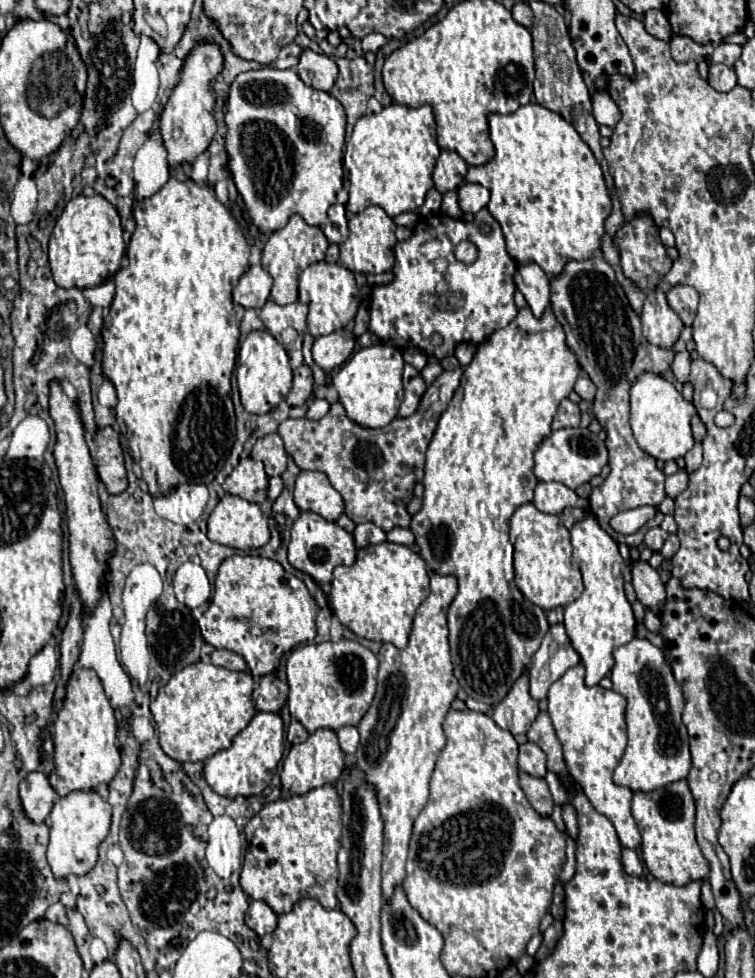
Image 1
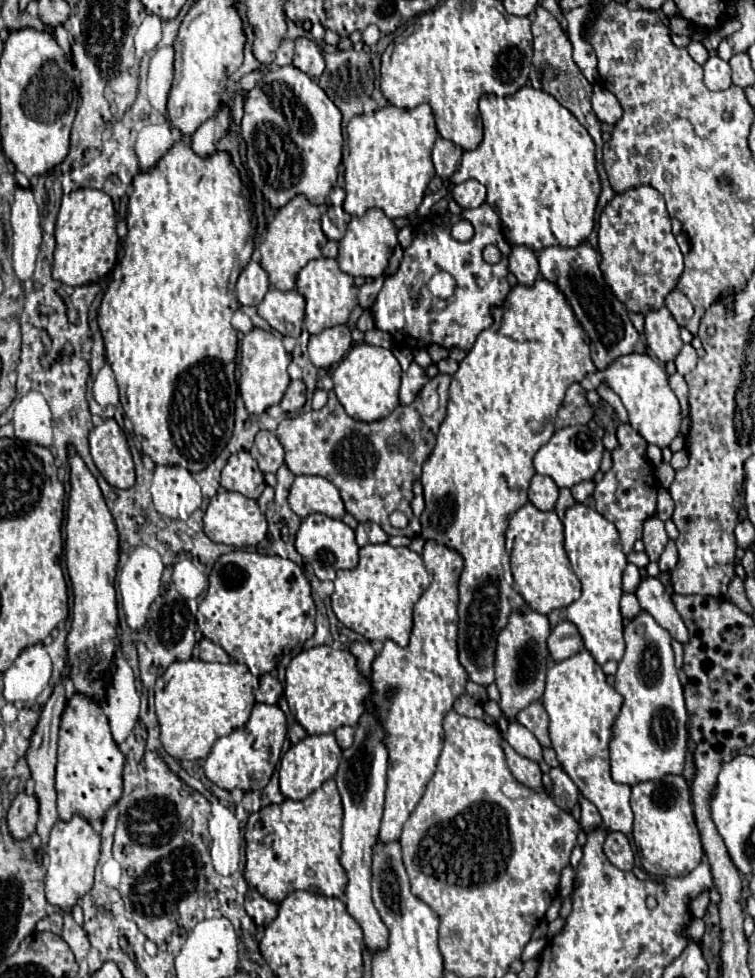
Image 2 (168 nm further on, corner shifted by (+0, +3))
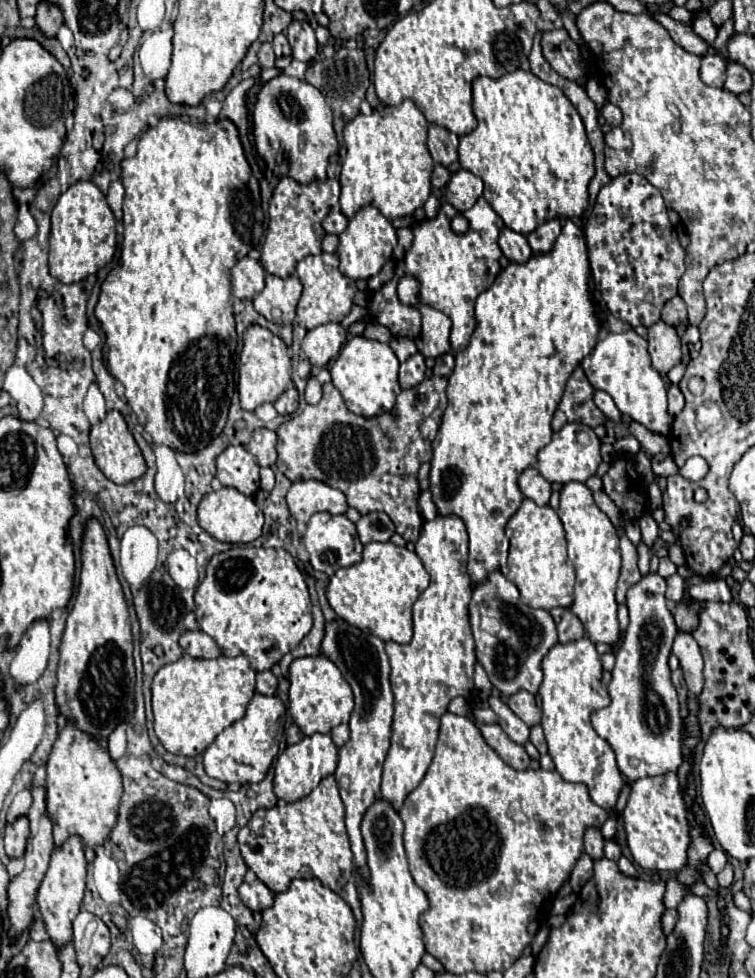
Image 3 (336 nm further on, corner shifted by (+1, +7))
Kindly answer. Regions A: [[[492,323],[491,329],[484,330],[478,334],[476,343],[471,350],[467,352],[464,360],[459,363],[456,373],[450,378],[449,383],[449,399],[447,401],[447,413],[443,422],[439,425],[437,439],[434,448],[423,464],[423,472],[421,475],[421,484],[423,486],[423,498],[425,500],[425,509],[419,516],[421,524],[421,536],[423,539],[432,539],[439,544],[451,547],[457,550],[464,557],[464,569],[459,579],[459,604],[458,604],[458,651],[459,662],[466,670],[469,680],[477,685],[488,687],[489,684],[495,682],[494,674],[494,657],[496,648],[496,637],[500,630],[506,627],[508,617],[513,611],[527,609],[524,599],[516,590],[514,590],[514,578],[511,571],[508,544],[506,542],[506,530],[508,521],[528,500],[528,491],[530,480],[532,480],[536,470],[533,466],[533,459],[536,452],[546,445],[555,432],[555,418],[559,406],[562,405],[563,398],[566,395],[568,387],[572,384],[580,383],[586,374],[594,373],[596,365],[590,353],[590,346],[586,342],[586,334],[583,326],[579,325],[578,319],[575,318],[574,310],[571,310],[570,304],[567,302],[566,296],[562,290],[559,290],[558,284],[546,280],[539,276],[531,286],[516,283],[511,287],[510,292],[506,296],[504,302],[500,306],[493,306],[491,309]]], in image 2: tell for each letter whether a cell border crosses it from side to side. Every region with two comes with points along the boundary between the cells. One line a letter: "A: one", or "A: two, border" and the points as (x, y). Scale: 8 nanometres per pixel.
A: one

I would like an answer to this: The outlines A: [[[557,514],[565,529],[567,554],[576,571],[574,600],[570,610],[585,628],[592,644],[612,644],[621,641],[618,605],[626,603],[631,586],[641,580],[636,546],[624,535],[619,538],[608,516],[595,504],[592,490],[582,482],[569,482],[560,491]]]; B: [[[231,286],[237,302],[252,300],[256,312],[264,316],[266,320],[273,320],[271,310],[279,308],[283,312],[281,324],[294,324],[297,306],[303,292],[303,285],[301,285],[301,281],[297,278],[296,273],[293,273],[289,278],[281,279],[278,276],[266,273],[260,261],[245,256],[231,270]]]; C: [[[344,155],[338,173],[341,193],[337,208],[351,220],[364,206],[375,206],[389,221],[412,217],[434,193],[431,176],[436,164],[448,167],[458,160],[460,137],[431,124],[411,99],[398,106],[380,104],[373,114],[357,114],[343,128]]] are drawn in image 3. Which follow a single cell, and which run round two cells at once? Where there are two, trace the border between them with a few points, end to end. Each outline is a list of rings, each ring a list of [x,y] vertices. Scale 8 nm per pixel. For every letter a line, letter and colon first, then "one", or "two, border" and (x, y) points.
A: two, border (620, 538), (621, 565), (615, 586), (615, 601), (618, 604)
B: two, border (266, 273), (262, 290), (252, 300)
C: two, border (430, 123), (427, 128), (426, 146), (436, 163)

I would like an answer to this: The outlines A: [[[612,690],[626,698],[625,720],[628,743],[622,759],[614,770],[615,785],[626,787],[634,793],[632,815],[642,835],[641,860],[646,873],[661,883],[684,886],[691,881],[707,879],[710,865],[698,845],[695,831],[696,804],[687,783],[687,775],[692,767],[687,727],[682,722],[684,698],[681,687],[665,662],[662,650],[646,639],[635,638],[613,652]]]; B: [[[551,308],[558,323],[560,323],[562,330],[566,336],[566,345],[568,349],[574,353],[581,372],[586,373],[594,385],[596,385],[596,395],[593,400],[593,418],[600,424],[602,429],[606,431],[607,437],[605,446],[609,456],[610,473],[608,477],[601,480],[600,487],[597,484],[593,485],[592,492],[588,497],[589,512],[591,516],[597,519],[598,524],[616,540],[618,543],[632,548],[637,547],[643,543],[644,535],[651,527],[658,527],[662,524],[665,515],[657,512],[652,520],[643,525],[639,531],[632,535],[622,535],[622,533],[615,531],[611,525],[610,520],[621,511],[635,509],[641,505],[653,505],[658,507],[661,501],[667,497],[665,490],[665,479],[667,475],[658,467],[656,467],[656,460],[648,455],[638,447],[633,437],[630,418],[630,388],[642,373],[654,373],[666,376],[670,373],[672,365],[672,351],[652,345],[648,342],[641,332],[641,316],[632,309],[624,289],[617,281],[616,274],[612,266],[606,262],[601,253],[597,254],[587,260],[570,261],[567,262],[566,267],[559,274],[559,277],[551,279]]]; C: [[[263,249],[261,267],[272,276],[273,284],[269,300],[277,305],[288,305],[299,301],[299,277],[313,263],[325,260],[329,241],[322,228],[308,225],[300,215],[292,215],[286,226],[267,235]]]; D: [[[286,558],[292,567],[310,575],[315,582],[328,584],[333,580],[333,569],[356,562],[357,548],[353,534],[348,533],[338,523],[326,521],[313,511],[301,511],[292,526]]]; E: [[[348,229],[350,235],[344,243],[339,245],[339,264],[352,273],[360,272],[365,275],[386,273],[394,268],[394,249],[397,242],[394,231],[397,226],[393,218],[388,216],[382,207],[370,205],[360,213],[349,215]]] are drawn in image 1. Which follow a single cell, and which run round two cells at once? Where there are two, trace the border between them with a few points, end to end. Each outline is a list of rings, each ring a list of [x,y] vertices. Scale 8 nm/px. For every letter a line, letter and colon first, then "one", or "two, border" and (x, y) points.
A: two, border (686, 780), (681, 778), (648, 792), (636, 791), (634, 793)
B: one
C: one
D: one
E: one

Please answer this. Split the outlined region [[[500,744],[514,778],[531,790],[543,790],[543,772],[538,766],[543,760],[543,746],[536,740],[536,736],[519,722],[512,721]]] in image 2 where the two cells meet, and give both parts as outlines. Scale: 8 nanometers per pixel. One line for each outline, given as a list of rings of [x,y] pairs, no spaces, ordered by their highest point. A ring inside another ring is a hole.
[[[512,721],[508,724],[508,730],[504,732],[503,739],[507,740],[508,744],[520,756],[525,756],[525,758],[529,758],[537,763],[543,760],[543,746],[536,740],[536,736],[519,722]]]
[[[501,739],[500,744],[501,748],[504,749],[508,769],[512,772],[514,778],[519,783],[524,784],[524,786],[531,788],[531,790],[543,790],[543,772],[538,766],[539,764],[529,758],[525,758],[525,756],[517,754],[512,746],[508,744],[507,740]]]

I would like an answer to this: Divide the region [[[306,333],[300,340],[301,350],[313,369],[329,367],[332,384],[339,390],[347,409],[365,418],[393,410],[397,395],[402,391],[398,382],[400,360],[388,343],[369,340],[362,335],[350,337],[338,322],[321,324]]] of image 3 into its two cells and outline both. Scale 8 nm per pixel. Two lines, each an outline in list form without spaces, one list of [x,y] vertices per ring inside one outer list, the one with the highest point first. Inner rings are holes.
[[[338,322],[321,324],[301,338],[300,345],[313,369],[329,367],[348,341],[348,331]]]
[[[362,335],[349,336],[338,358],[329,366],[332,384],[339,390],[347,409],[365,418],[393,410],[397,395],[402,391],[398,382],[399,369],[400,360],[388,343],[369,340]]]

